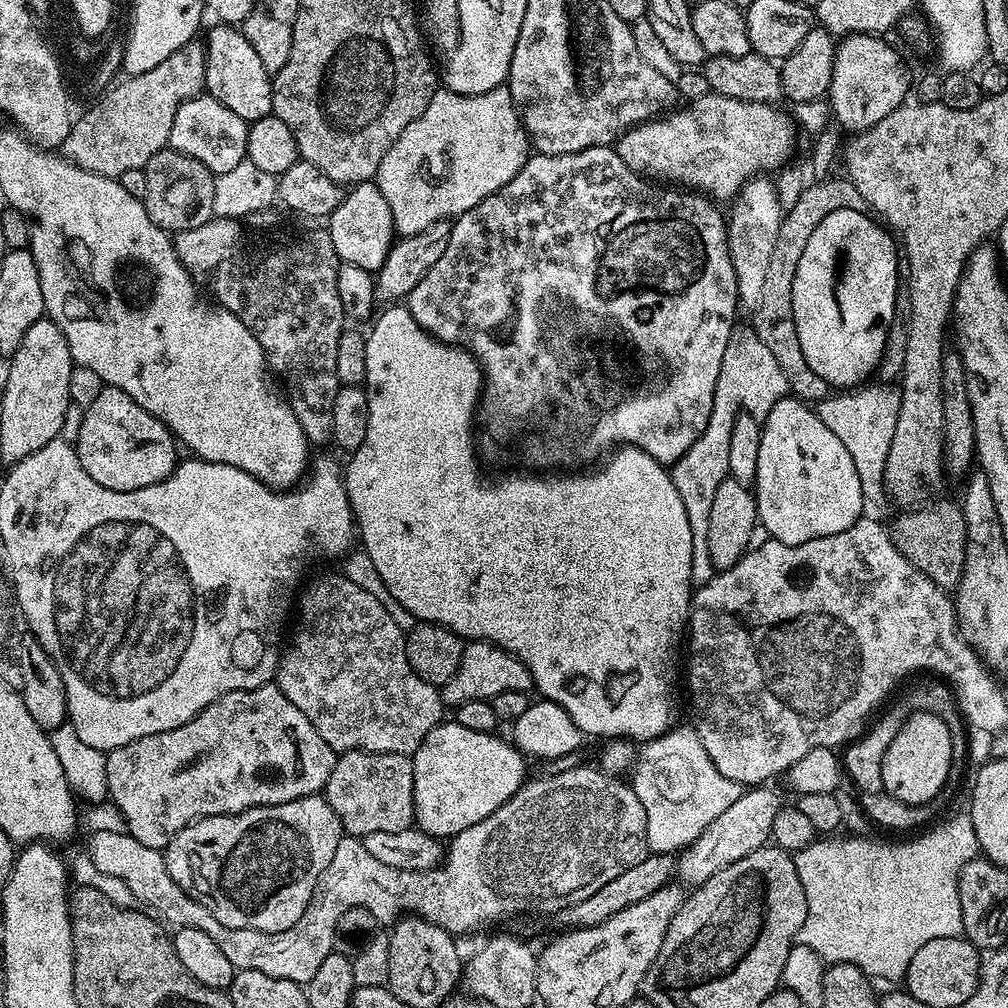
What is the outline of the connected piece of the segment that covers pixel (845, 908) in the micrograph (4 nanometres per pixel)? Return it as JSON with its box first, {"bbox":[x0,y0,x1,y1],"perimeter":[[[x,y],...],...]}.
{"bbox":[795,814,980,982],"perimeter":[[[960,814],[942,821],[937,828],[931,828],[924,830],[929,832],[916,834],[921,836],[897,839],[900,840],[897,844],[888,840],[871,840],[868,836],[818,838],[795,853],[798,882],[802,882],[802,890],[806,890],[806,922],[802,922],[799,943],[817,952],[828,964],[853,964],[877,981],[900,982],[910,966],[910,958],[914,958],[926,942],[961,935],[964,927],[958,878],[962,866],[980,852],[974,822],[968,815]]]}

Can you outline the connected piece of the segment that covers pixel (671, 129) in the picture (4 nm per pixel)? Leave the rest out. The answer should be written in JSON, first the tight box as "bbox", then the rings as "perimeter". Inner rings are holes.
{"bbox":[614,90,798,201],"perimeter":[[[710,90],[702,98],[685,103],[683,106],[685,108],[677,107],[667,114],[645,120],[644,123],[625,132],[616,141],[614,145],[616,153],[637,176],[651,178],[656,182],[667,182],[672,186],[683,186],[685,189],[707,194],[720,201],[727,196],[728,199],[733,197],[752,177],[775,173],[793,159],[792,151],[796,148],[798,125],[789,113],[787,116],[776,104],[726,98]]]}

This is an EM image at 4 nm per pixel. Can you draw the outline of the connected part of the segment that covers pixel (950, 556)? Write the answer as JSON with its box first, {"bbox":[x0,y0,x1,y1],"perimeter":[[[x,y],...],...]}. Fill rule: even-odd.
{"bbox":[890,500,967,590],"perimeter":[[[944,500],[941,504],[935,504],[901,511],[901,516],[890,524],[890,531],[894,546],[915,568],[922,570],[922,574],[926,574],[926,578],[940,588],[952,590],[963,574],[967,550],[966,518],[959,503],[951,504]]]}

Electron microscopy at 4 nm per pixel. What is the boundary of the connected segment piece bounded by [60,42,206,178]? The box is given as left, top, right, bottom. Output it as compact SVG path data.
M203 43L187 44L182 50L174 50L154 70L121 79L93 103L97 104L85 116L79 115L73 121L70 134L61 144L61 155L99 176L119 178L126 170L143 168L154 154L168 147L170 126L174 126L178 106L205 91L204 50Z

